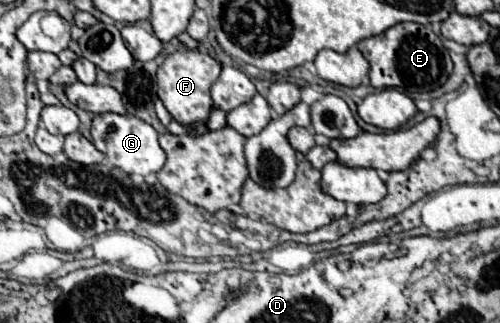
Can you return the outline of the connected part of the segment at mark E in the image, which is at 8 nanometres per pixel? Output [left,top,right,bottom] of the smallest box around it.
[357,23,453,93]

